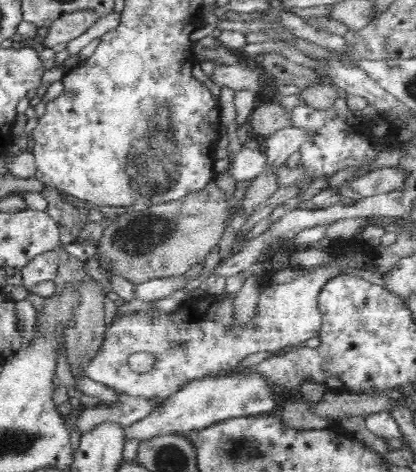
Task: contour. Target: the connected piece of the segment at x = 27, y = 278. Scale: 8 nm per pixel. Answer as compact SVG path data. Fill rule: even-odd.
M55 251L43 252L35 256L27 266L20 268L23 278L21 285L26 291L31 292L32 288L40 282L54 280L59 268L59 255Z

